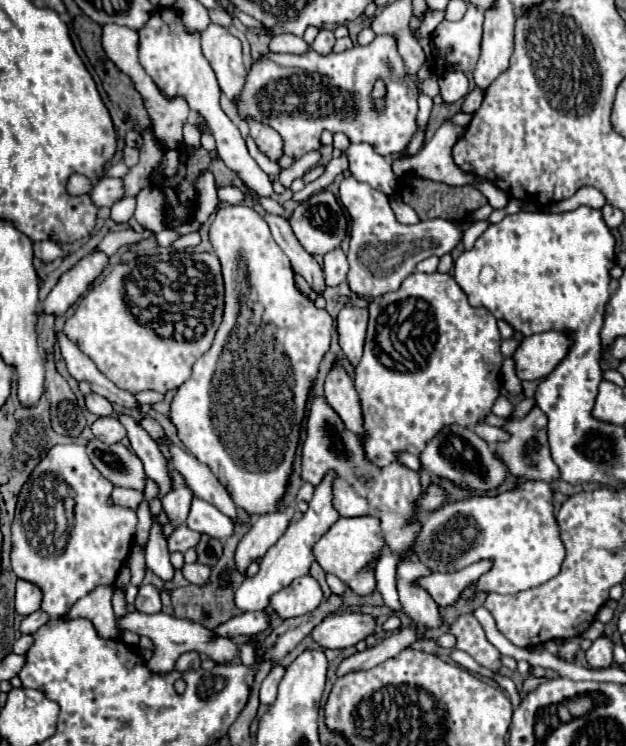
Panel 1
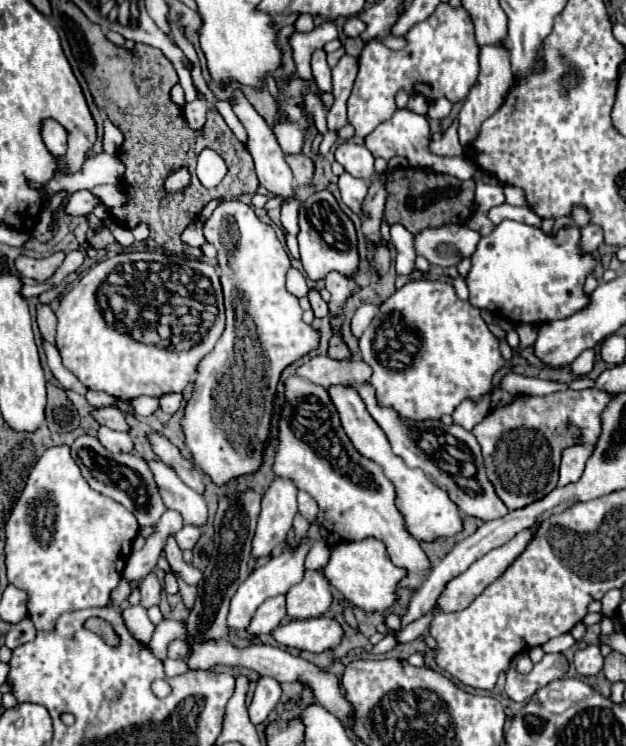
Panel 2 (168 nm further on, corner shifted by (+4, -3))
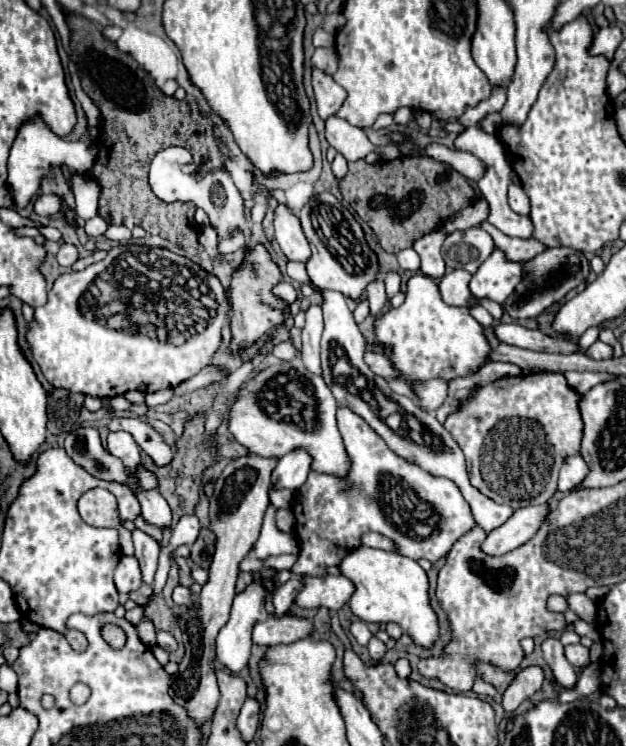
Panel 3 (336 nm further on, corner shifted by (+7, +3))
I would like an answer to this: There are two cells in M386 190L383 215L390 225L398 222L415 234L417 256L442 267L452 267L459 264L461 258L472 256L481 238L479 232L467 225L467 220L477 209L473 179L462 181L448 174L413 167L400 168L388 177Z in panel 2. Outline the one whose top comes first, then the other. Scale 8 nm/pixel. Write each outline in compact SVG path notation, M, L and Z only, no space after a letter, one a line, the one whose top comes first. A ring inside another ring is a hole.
M413 167L400 168L388 177L386 190L383 215L387 222L390 225L398 222L415 235L425 228L467 223L477 209L473 179L462 181L448 174Z
M445 224L437 228L425 228L414 235L414 248L417 256L426 258L430 264L449 267L459 264L461 258L472 256L479 244L481 234L464 224Z

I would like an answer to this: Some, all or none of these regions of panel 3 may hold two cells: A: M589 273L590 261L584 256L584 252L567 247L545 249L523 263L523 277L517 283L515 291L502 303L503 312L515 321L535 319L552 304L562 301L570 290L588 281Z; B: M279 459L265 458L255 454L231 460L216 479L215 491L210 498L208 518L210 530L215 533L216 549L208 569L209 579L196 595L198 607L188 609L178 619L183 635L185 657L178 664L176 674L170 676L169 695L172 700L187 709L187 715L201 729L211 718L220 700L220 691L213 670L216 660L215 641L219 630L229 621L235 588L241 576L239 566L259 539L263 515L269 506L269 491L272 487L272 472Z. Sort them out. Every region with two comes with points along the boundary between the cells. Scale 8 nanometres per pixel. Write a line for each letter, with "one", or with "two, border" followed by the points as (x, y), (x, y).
A: one
B: one

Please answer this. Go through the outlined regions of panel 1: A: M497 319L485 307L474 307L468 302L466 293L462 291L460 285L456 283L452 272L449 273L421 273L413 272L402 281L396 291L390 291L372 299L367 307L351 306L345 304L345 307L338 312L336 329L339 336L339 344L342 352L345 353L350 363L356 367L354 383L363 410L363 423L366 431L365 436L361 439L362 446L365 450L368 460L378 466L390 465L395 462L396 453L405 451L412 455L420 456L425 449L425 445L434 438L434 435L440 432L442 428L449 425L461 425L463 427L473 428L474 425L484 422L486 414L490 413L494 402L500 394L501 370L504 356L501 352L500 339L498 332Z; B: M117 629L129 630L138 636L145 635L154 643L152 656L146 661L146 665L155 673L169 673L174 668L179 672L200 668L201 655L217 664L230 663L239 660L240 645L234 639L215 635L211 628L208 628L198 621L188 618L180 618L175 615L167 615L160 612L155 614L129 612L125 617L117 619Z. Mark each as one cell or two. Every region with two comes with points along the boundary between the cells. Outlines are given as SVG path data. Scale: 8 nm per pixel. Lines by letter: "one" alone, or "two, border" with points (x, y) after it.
A: two, border (369, 306), (364, 343), (356, 366)
B: two, border (201, 654), (195, 650), (188, 650), (175, 661), (175, 667)

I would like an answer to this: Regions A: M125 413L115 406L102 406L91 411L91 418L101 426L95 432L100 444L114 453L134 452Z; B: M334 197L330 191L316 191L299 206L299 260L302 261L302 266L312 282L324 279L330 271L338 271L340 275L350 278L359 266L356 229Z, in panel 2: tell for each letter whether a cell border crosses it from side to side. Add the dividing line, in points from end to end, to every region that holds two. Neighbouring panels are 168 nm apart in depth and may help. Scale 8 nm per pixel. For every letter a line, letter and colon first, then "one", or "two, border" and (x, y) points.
A: two, border (101, 426), (106, 425), (112, 429), (126, 432)
B: one

